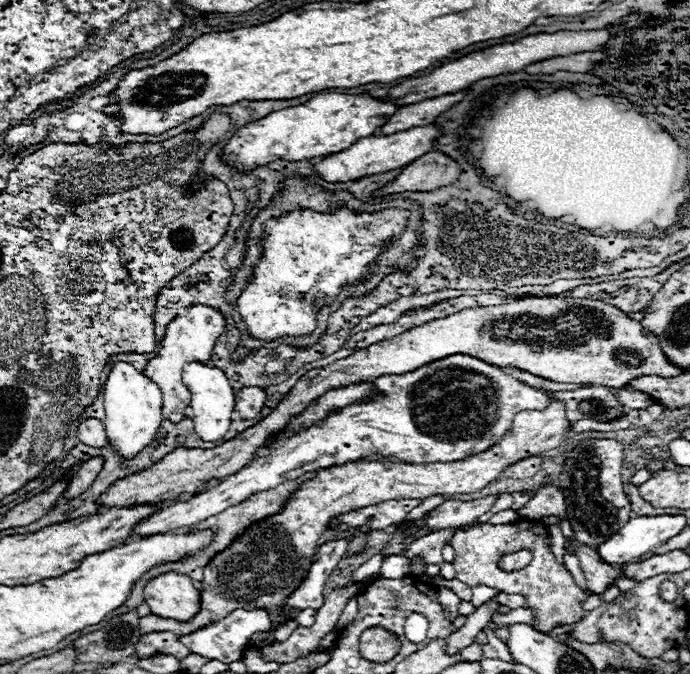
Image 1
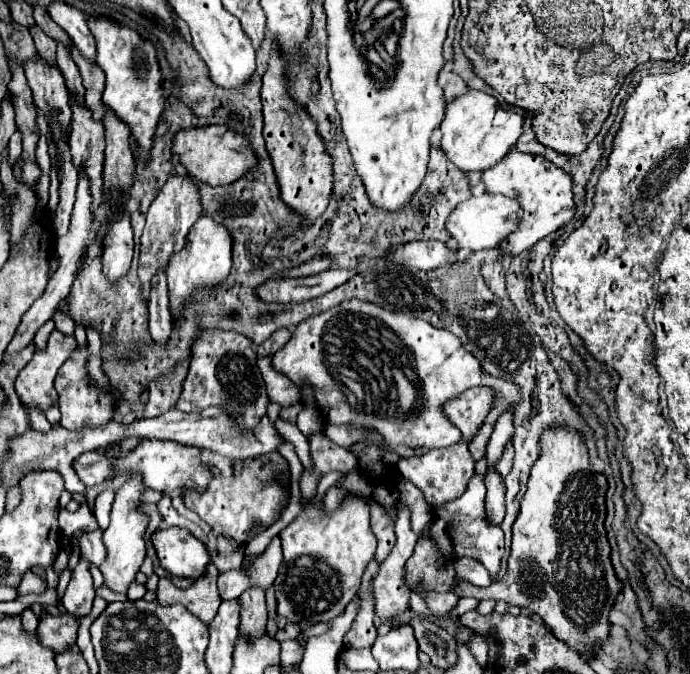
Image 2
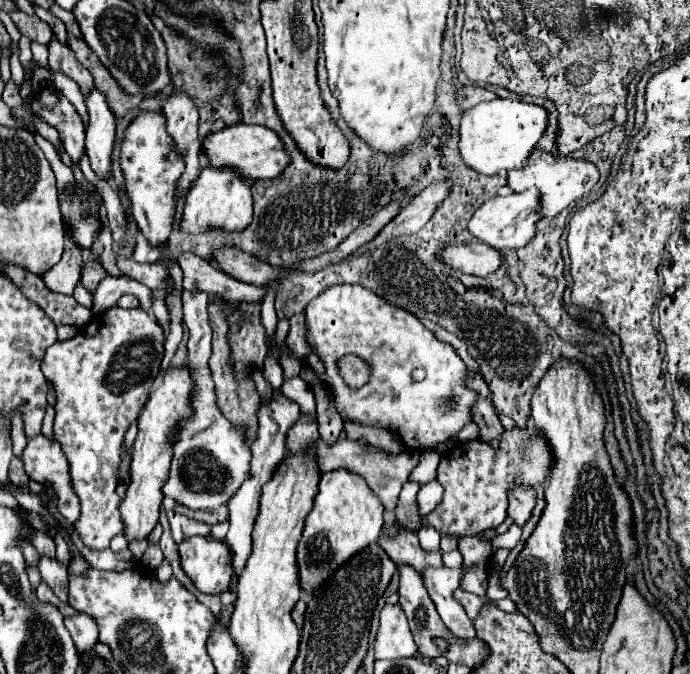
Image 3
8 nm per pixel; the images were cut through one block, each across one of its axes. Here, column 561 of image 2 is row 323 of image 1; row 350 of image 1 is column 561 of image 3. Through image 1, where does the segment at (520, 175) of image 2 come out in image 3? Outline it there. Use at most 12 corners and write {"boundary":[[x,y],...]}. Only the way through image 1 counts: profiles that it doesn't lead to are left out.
{"boundary":[[534,150],[508,172],[517,193],[536,186],[554,218],[598,182],[588,160]]}

